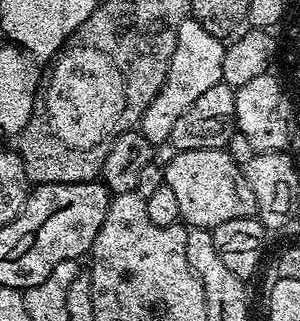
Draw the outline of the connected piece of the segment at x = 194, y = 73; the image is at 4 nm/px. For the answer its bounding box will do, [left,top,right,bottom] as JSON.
[139,17,226,145]

